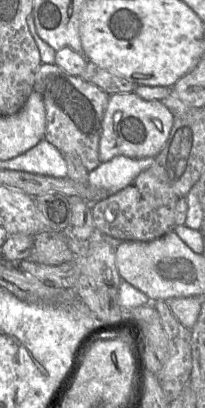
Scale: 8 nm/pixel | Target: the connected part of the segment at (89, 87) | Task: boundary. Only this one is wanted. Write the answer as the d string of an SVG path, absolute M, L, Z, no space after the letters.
M42 63L35 77L33 90L43 97L46 111L44 139L62 154L77 155L90 172L100 165L99 141L102 120L109 101L109 94L98 86L73 76L56 64Z

